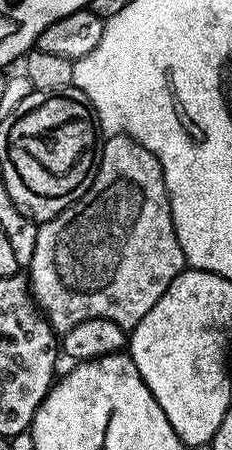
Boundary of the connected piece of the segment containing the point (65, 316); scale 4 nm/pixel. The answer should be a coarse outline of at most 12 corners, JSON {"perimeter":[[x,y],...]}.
{"perimeter":[[101,144],[88,193],[38,227],[55,332],[133,329],[183,263],[160,161]]}

